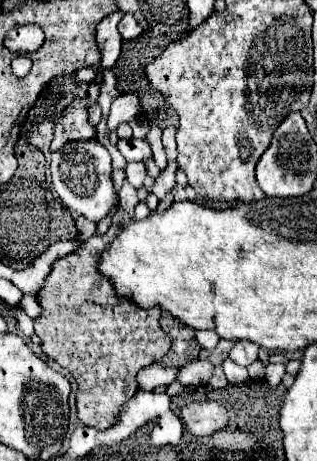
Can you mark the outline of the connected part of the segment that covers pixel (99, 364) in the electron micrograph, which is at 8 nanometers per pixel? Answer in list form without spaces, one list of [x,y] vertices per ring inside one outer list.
[[[111,224],[107,234],[91,236],[83,248],[53,264],[39,292],[43,312],[35,320],[35,334],[43,342],[43,352],[69,370],[77,382],[79,420],[101,430],[115,422],[121,406],[137,392],[137,372],[161,360],[171,346],[159,324],[161,308],[141,308],[119,296],[113,282],[99,272],[99,256],[121,230],[123,224]]]

